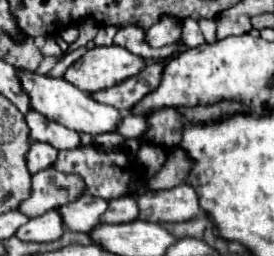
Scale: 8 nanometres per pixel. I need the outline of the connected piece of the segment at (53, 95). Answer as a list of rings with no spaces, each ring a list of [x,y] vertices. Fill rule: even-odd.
[[[18,71],[18,79],[22,81],[22,89],[26,89],[26,95],[30,97],[30,109],[42,113],[44,117],[48,117],[68,129],[74,129],[78,133],[98,135],[98,133],[116,131],[116,125],[122,121],[122,113],[118,109],[94,101],[88,93],[76,89],[74,85],[70,85],[64,79],[38,75],[32,71]]]

